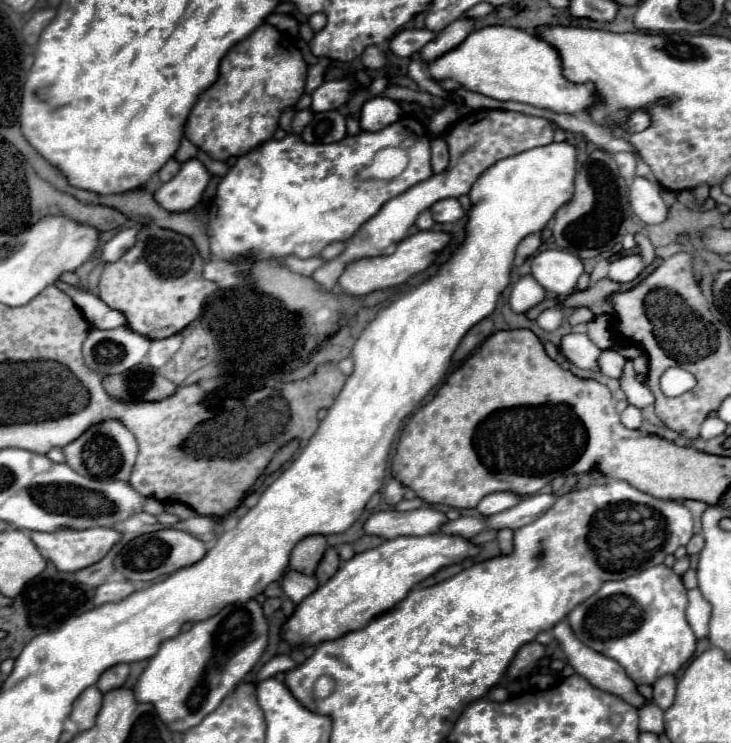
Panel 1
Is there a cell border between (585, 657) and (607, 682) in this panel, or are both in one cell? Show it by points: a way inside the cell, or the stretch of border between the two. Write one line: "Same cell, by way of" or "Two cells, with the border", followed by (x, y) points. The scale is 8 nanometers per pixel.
Same cell, by way of (606, 683)

